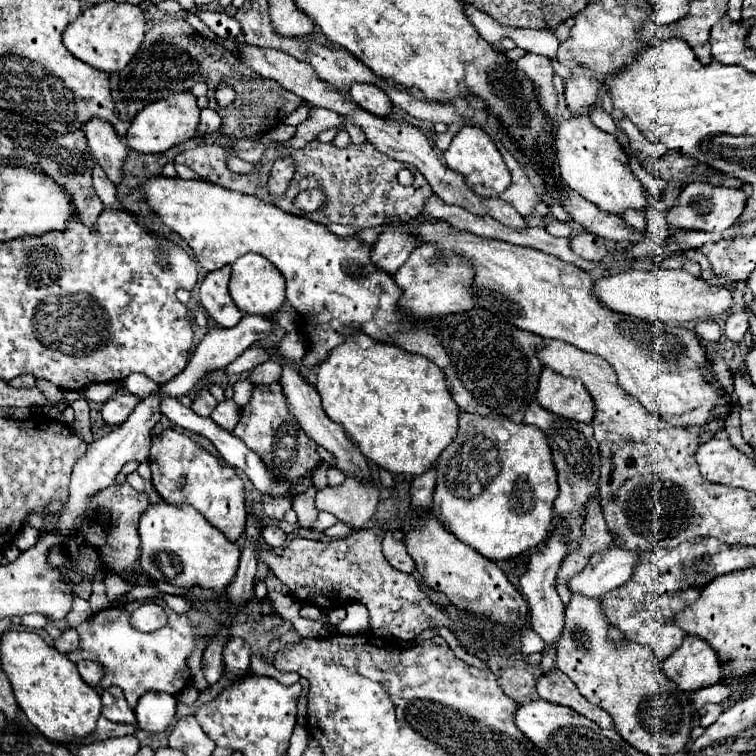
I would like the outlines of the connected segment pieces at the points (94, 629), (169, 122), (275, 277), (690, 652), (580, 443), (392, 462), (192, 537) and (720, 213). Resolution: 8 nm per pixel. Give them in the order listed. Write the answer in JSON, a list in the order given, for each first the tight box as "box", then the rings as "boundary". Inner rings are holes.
[{"box":[66,597,200,709],"boundary":[[[154,597],[150,599],[158,605],[164,605],[164,609],[168,611],[168,625],[154,631],[154,633],[140,633],[140,631],[134,631],[128,623],[130,619],[130,609],[126,607],[108,607],[96,615],[92,615],[88,621],[84,621],[82,625],[76,627],[76,631],[80,633],[80,645],[76,651],[68,653],[66,657],[70,661],[80,661],[80,659],[90,659],[90,661],[102,661],[102,665],[106,667],[106,673],[104,673],[104,679],[100,683],[102,689],[108,689],[112,685],[120,687],[126,695],[126,701],[130,705],[130,709],[136,707],[138,699],[148,693],[148,691],[164,691],[164,693],[170,693],[170,695],[178,695],[186,685],[192,683],[192,675],[190,675],[190,669],[186,667],[186,663],[182,661],[184,659],[184,649],[180,651],[178,647],[192,647],[192,651],[200,645],[200,635],[196,635],[196,625],[186,617],[186,615],[180,615],[180,613],[174,613],[172,609],[166,607],[166,601],[160,599],[160,597]]]},{"box":[126,91,200,153],"boundary":[[[190,91],[184,93],[174,93],[174,99],[160,99],[144,107],[132,121],[128,133],[126,133],[126,143],[128,147],[136,149],[138,153],[162,153],[190,137],[196,135],[200,123],[200,107],[196,103],[196,97]]]},{"box":[230,253,286,315],"boundary":[[[258,253],[242,255],[232,265],[230,295],[232,295],[236,307],[242,313],[246,313],[246,315],[270,315],[276,309],[280,309],[282,303],[286,301],[286,295],[284,295],[284,277],[276,269],[276,265],[272,265],[266,257],[262,257]]]},{"box":[662,635,720,691],"boundary":[[[684,635],[680,649],[662,663],[662,671],[676,681],[682,691],[696,691],[720,679],[720,659],[706,641]]]},{"box":[524,401,600,549],"boundary":[[[532,401],[524,413],[524,423],[536,425],[542,429],[548,437],[548,445],[552,449],[552,459],[554,459],[554,469],[558,473],[558,489],[560,495],[554,501],[554,511],[558,517],[564,517],[570,525],[570,543],[568,549],[578,547],[580,539],[580,525],[582,525],[582,511],[584,503],[588,497],[598,497],[598,477],[600,477],[600,453],[598,453],[598,443],[592,435],[592,427],[578,423],[578,421],[568,421],[566,417],[556,417],[548,413],[544,407],[540,407],[536,401]]]},{"box":[316,329,460,473],"boundary":[[[354,329],[318,365],[316,389],[324,413],[344,427],[364,457],[390,473],[424,473],[456,437],[460,409],[446,389],[440,367],[424,355],[376,341],[360,329]]]},{"box":[140,505,240,591],"boundary":[[[150,505],[140,517],[140,549],[142,569],[156,581],[168,581],[178,587],[204,587],[224,591],[236,571],[240,549],[228,541],[224,533],[212,527],[194,507],[190,505]]]},{"box":[666,183,746,231],"boundary":[[[690,183],[680,191],[674,207],[666,211],[666,221],[672,229],[700,229],[700,231],[724,231],[730,227],[744,211],[746,195],[742,189],[730,187],[714,187],[706,183]]]}]

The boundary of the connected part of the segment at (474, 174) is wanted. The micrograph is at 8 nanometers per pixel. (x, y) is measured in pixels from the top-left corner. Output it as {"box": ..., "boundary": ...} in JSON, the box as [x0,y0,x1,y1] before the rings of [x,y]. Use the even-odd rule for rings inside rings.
{"box":[444,125,510,197],"boundary":[[[464,125],[452,137],[450,147],[444,151],[444,159],[452,171],[458,171],[466,177],[466,183],[480,197],[498,197],[510,185],[510,173],[508,173],[508,167],[506,167],[500,151],[498,151],[498,147],[490,139],[490,135],[480,127]]]}

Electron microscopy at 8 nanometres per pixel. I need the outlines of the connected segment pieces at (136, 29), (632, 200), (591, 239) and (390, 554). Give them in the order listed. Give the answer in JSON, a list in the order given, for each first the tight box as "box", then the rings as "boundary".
[{"box":[62,1,146,73],"boundary":[[[104,1],[82,11],[80,17],[66,27],[62,39],[66,49],[80,61],[104,73],[114,73],[118,69],[124,69],[128,61],[136,55],[136,51],[144,41],[144,31],[146,31],[146,17],[140,11],[140,7],[130,3]]]},{"box":[554,115,648,215],"boundary":[[[572,115],[556,127],[554,157],[562,181],[590,203],[608,213],[622,215],[624,209],[646,209],[648,195],[628,165],[628,155],[614,135],[598,129],[588,115]]]},{"box":[570,233,608,261],"boundary":[[[580,233],[570,239],[570,249],[582,259],[600,261],[608,251],[608,243],[594,233]]]},{"box":[382,531,414,573],"boundary":[[[386,531],[384,541],[382,541],[382,551],[384,551],[384,557],[388,559],[388,563],[394,569],[404,571],[404,573],[412,573],[414,571],[414,561],[406,553],[402,531]]]}]

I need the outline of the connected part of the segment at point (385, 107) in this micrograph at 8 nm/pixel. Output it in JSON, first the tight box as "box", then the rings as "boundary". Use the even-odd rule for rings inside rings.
{"box":[350,85,392,117],"boundary":[[[352,85],[350,97],[366,111],[378,117],[386,117],[392,109],[392,101],[388,95],[376,85]]]}

